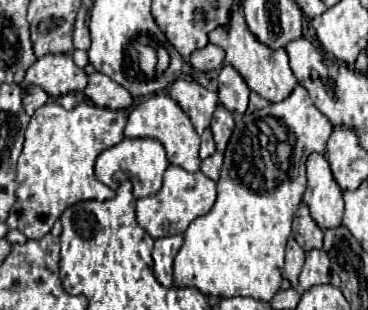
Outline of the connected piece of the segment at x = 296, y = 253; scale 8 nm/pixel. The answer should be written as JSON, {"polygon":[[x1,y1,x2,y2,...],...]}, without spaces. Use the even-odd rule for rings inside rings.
{"polygon":[[291,238,289,244,287,244,287,254,285,254,283,278,287,278,293,288,295,288,295,284,297,284,297,278,299,278,299,274,301,274,303,264,305,264,305,252,303,252,303,248,299,248,299,244,295,244,295,240]]}

